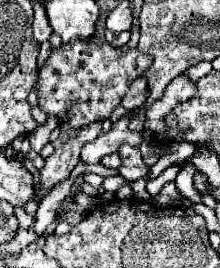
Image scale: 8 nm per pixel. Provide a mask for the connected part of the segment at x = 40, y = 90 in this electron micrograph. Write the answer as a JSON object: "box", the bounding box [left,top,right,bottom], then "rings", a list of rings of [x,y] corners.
{"box":[36,35,150,129],"rings":[[[94,35],[90,39],[72,39],[70,43],[62,43],[58,49],[52,49],[46,65],[40,67],[36,83],[38,107],[46,115],[58,117],[60,123],[68,123],[72,129],[104,121],[122,103],[130,83],[142,77],[150,63],[150,55],[138,49],[122,53],[104,37]]]}

